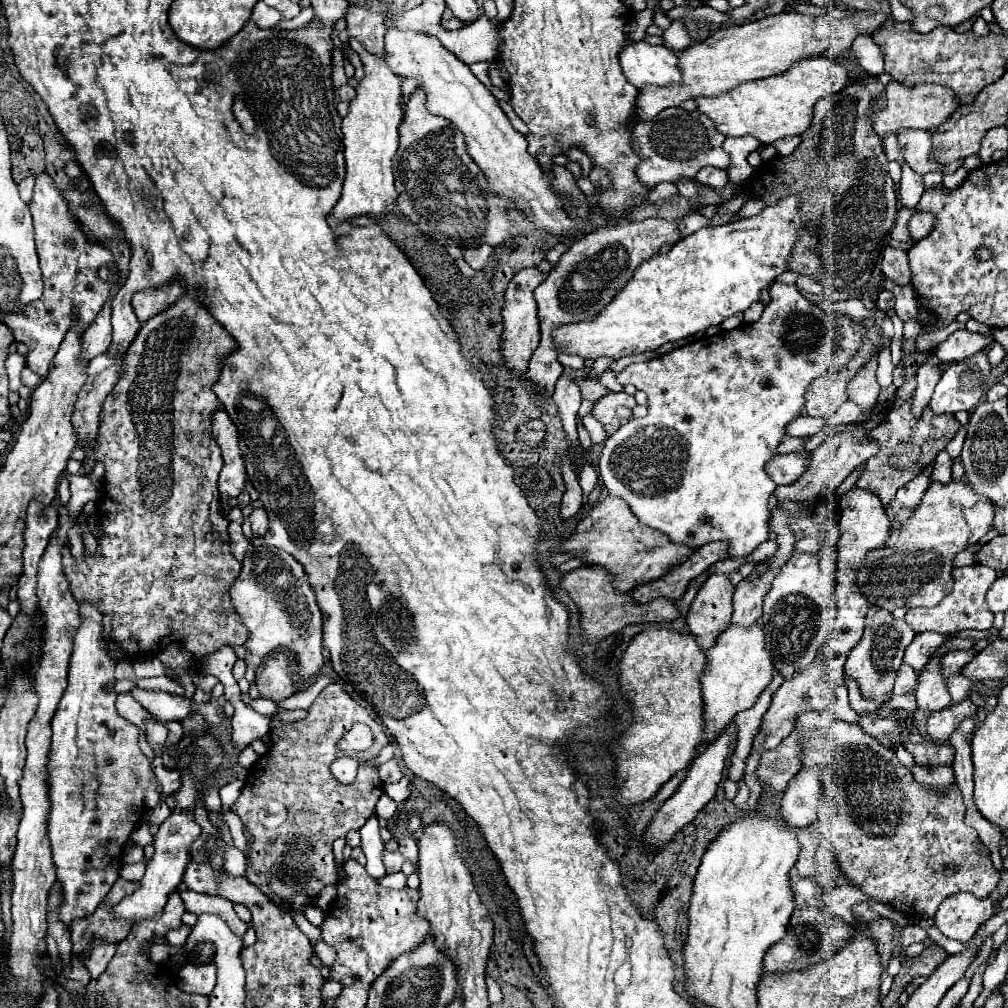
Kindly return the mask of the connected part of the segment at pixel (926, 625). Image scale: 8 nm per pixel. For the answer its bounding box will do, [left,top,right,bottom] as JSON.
[907,566,999,634]

